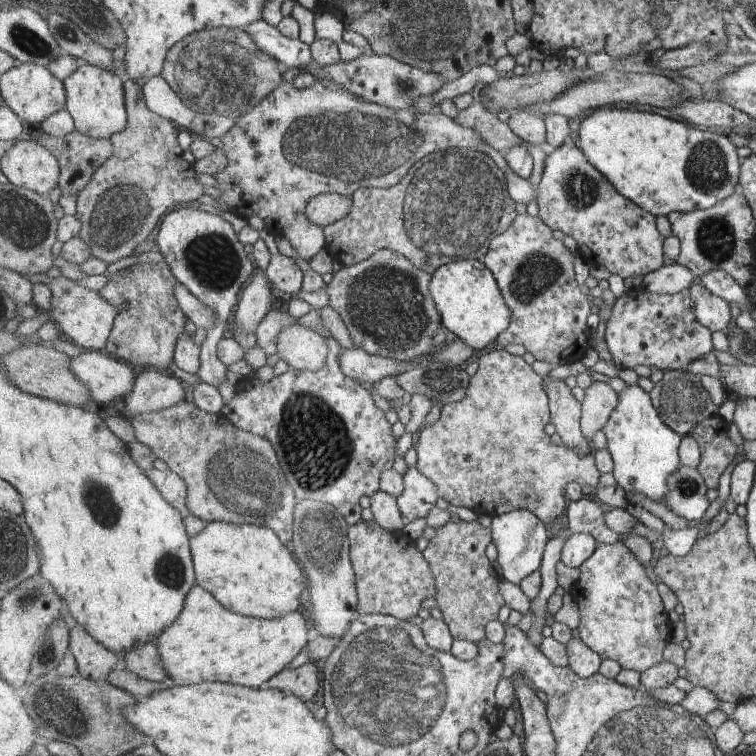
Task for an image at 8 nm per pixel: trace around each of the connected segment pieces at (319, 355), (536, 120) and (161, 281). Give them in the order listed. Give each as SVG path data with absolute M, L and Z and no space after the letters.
M286 326L279 334L277 354L291 369L317 372L327 364L328 339L308 326Z
M527 109L514 110L508 120L511 130L527 143L532 145L547 141L545 119Z
M167 262L137 264L113 275L106 286L99 291L103 298L117 307L118 312L113 335L109 338L105 351L113 357L120 357L125 362L144 369L152 367L168 371L174 361L177 340L185 332L185 326L187 326L187 315L181 310L175 298L175 288L179 283Z

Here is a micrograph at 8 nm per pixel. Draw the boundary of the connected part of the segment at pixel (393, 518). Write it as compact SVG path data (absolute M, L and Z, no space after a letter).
M381 490L375 496L370 497L370 504L375 522L383 529L399 534L405 524L403 524L403 515L399 508L398 498Z

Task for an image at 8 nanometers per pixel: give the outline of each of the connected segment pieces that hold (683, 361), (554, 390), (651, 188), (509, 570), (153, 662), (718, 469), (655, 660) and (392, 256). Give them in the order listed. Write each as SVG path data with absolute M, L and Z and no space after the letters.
M642 284L623 293L615 304L613 318L606 324L605 342L617 368L633 369L637 366L655 366L661 370L687 370L691 362L712 355L714 340L712 330L697 320L695 302L691 294L682 291L675 294L651 294Z
M547 375L543 386L550 400L551 423L560 435L562 444L579 450L581 456L587 456L591 453L591 446L583 434L582 423L585 419L582 404L579 404L573 390L564 380L555 380Z
M603 107L595 108L593 114L581 120L578 136L580 147L584 150L585 156L589 159L589 162L592 162L593 166L596 166L597 170L600 170L621 194L633 200L633 202L636 202L639 206L644 207L645 210L649 210L649 212L655 216L668 217L673 212L686 213L697 209L713 208L713 206L717 205L717 202L725 200L725 198L731 196L731 194L735 194L735 192L740 189L739 174L741 174L742 158L737 154L735 144L733 144L731 140L728 140L726 135L716 134L713 130L697 130L697 128L689 126L687 122L679 122L679 120L673 120L653 112Z
M515 509L510 513L496 515L491 523L494 546L497 548L497 561L504 579L520 586L521 582L541 568L544 552L551 538L550 526L527 509Z
M149 642L149 644L133 646L122 657L127 670L131 670L133 674L137 674L141 678L158 682L169 680L156 643Z
M717 414L698 424L691 434L693 438L699 442L702 454L698 468L701 474L703 474L703 478L705 478L708 488L717 488L721 474L725 472L725 468L735 460L735 457L741 450L739 446L731 440L730 424L725 421L725 418Z
M619 540L615 544L599 543L595 554L579 569L581 573L571 593L581 610L581 626L578 632L583 642L600 654L602 659L613 658L620 662L623 668L642 672L663 661L665 648L671 640L673 622L669 620L669 614L657 590L660 581L650 580L647 566Z
M383 249L356 265L343 266L333 275L326 289L331 306L341 315L356 346L369 354L395 359L399 364L401 362L419 364L421 360L443 350L458 338L441 320L440 310L430 291L431 281L432 274L419 270L408 258L405 258L405 255L391 249Z

